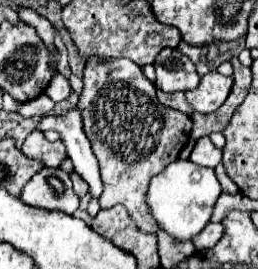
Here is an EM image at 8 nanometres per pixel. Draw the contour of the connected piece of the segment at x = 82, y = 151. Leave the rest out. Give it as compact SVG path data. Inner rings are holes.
M78 107L70 109L64 115L48 115L42 117L38 124L40 131L48 131L54 129L60 133L68 157L74 163L74 169L82 175L82 179L86 179L86 183L90 185L90 193L92 197L100 197L102 193L102 181L100 181L100 173L98 173L98 161L92 153L90 141L82 129L82 115L78 111Z

